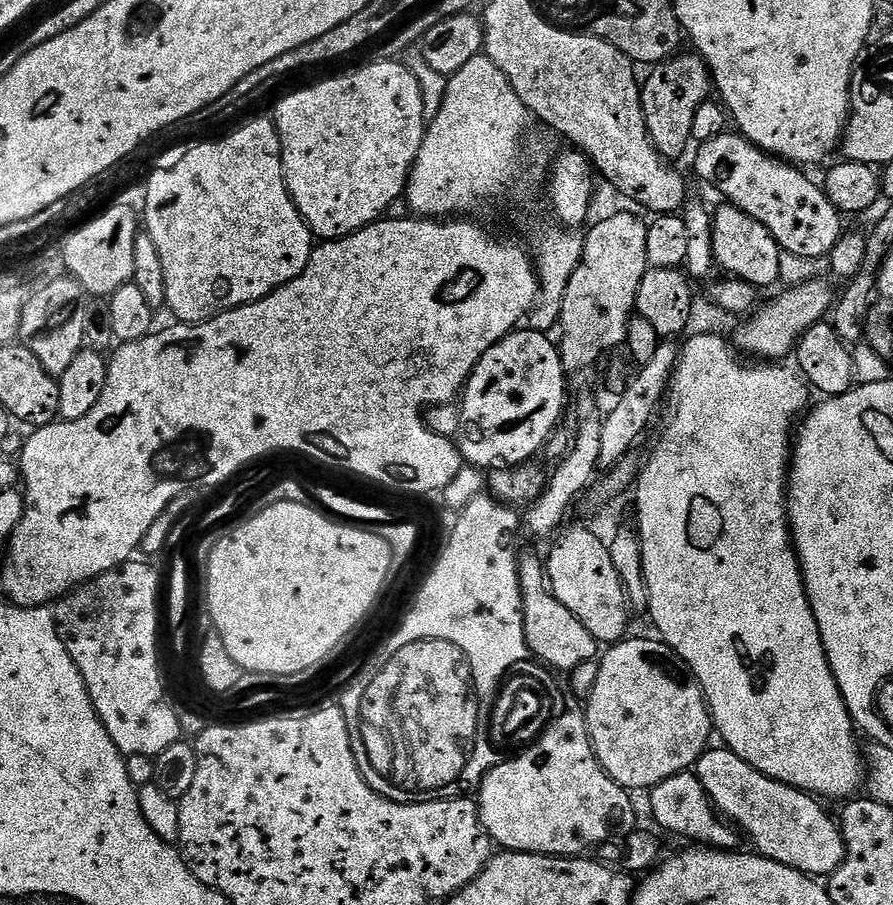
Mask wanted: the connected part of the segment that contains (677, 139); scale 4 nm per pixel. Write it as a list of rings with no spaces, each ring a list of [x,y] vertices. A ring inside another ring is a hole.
[[[677,54],[667,60],[660,61],[651,69],[648,81],[643,81],[640,89],[640,101],[644,111],[644,121],[652,144],[660,155],[669,162],[676,159],[687,150],[692,140],[692,127],[694,126],[694,113],[698,106],[709,103],[713,95],[714,85],[712,73],[707,64],[699,55],[683,56]]]

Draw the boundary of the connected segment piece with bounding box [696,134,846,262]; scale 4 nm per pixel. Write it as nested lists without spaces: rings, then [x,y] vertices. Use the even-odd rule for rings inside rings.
[[[725,134],[718,138],[710,138],[699,145],[696,152],[696,172],[708,184],[713,184],[725,197],[727,203],[741,208],[754,222],[762,222],[766,230],[774,234],[781,250],[796,255],[800,262],[806,260],[823,261],[834,250],[838,238],[843,236],[846,225],[843,224],[842,214],[830,202],[824,193],[823,187],[816,184],[807,176],[807,171],[801,170],[797,165],[771,156],[756,144],[751,144],[746,137],[739,134]]]

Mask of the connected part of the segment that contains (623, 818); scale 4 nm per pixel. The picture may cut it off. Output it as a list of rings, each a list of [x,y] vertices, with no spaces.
[[[561,711],[535,743],[513,756],[516,756],[513,760],[508,760],[505,764],[500,762],[489,768],[478,788],[480,821],[488,829],[489,837],[501,849],[510,852],[536,852],[539,856],[576,858],[587,853],[584,851],[595,844],[596,848],[609,843],[615,832],[628,834],[637,827],[636,812],[628,797],[631,795],[604,773],[596,751],[592,748],[588,717],[583,711]]]

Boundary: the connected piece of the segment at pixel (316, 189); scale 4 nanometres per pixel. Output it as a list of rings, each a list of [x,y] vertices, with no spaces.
[[[382,60],[371,62],[365,68],[357,70],[353,76],[336,76],[333,80],[324,80],[321,84],[312,84],[301,92],[292,92],[276,108],[274,123],[276,133],[280,136],[280,161],[284,171],[284,181],[288,187],[288,193],[292,201],[296,203],[296,209],[302,214],[302,218],[308,223],[308,228],[313,237],[325,240],[340,240],[343,236],[354,234],[366,226],[376,223],[385,215],[384,212],[396,199],[405,195],[408,186],[408,175],[412,173],[414,162],[418,158],[418,150],[424,141],[426,121],[422,110],[422,90],[414,78],[412,69],[396,60]]]

